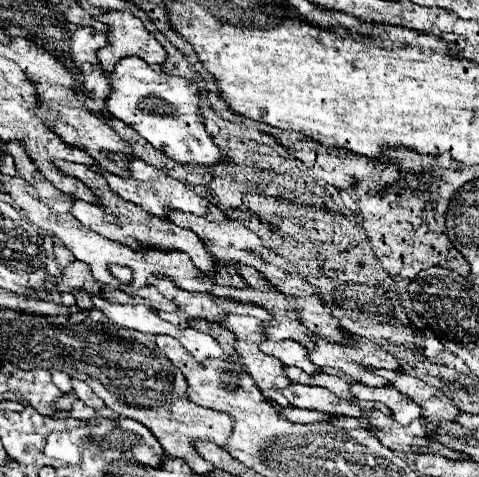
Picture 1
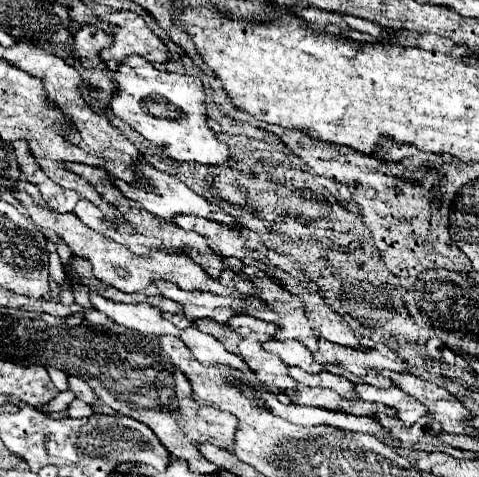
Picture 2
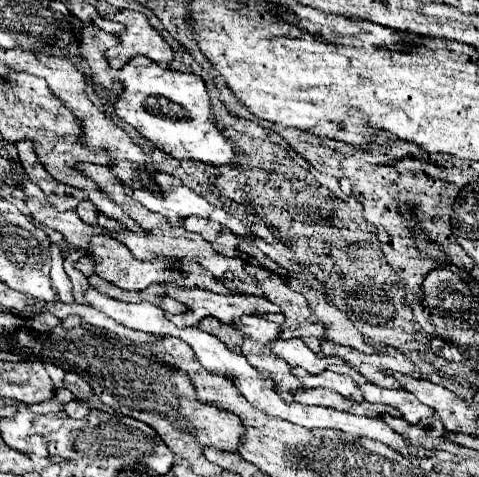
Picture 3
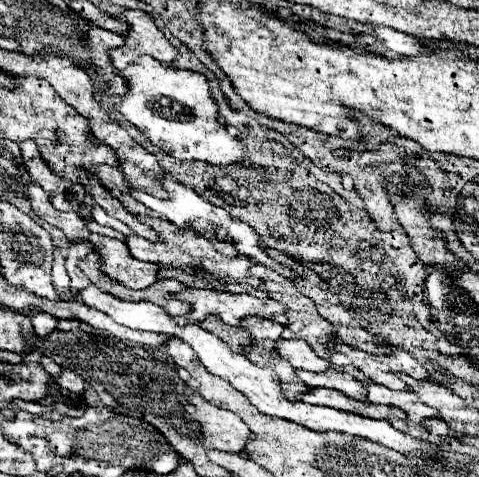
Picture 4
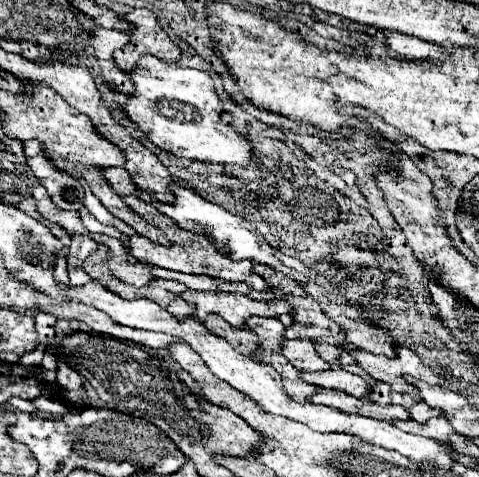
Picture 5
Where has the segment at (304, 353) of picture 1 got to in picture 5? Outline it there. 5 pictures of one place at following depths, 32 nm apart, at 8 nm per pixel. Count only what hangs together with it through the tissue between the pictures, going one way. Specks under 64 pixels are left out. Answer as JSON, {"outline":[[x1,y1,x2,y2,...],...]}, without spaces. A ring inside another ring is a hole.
{"outline":[[284,340,282,352,286,360,296,366,296,370,308,370,308,372,322,372,328,370,330,364,322,364,322,358,314,350,314,344,310,340]]}

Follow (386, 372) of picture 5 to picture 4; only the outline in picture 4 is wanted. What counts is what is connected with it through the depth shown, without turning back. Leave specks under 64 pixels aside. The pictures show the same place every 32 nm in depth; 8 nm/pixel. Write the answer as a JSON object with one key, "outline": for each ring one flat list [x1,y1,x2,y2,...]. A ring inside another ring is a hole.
{"outline":[[328,343,326,346,329,349,334,349,336,352,342,352,350,358,350,362,364,372,364,376,368,376,370,382,388,386,392,390,402,390,404,382,398,378,398,374,408,374,412,378,418,380,430,380,430,376,424,372,424,368,412,358,412,354,408,354,406,350,400,348,392,348,392,352,386,354,366,354,360,350,340,343]]}

